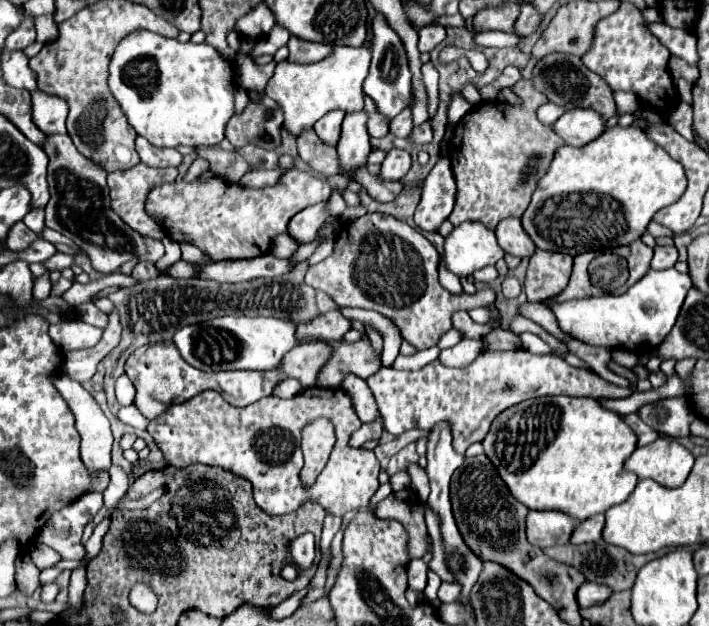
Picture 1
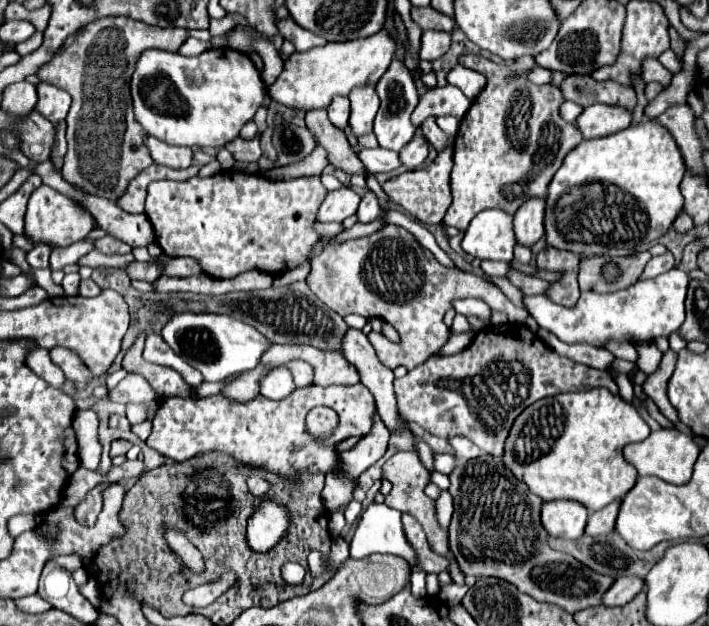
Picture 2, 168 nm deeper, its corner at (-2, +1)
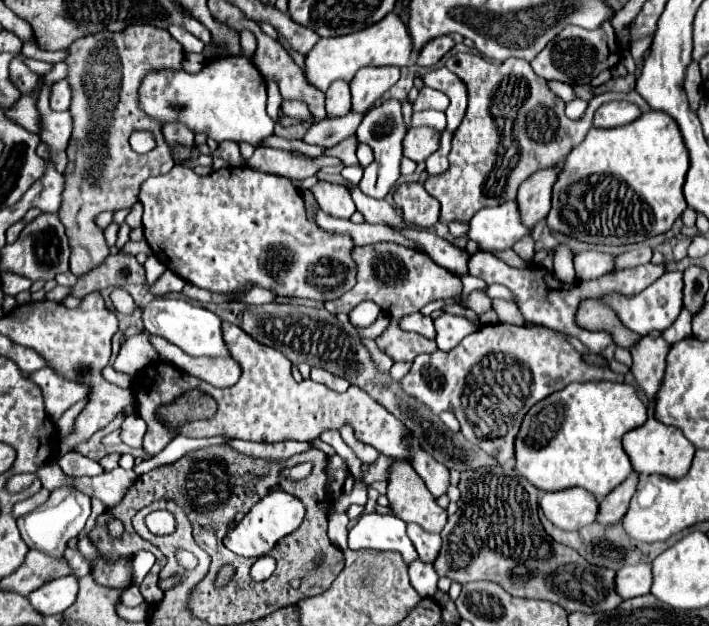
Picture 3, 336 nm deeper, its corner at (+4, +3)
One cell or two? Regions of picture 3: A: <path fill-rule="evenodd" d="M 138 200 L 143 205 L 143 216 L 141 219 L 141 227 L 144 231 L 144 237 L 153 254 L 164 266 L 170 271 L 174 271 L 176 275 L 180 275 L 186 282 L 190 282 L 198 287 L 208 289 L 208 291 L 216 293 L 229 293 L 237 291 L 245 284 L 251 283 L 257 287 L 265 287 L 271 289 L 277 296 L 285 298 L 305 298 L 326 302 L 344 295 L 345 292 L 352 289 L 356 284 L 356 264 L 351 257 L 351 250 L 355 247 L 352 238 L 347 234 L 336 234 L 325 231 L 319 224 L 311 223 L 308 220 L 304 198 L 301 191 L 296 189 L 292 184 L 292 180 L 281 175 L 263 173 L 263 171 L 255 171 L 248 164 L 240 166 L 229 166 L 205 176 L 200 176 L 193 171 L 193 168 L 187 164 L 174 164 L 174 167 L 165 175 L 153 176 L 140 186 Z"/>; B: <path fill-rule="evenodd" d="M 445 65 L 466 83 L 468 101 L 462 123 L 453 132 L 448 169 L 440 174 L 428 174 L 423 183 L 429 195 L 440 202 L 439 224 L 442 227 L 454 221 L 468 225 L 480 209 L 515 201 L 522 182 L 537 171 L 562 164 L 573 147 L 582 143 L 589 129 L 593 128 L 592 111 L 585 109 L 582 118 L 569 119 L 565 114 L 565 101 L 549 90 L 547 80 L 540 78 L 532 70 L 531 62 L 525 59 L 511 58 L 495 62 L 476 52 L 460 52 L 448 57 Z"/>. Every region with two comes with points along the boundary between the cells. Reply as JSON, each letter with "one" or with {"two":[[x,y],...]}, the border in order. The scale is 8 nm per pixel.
{"A":"one","B":"one"}

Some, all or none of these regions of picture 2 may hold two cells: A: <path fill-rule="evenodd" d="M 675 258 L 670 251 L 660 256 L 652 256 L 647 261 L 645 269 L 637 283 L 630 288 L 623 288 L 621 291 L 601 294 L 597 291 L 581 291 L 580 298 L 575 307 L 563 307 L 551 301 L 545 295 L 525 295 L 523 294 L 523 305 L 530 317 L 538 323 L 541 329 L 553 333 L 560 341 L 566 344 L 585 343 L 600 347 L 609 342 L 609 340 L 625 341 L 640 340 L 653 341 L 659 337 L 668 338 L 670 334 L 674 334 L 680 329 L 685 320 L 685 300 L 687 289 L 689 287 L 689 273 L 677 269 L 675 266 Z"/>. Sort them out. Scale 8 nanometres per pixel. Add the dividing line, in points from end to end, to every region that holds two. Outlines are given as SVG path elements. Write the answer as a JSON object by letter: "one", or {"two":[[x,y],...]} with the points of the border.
{"A":{"two":[[675,266],[651,278],[639,280]]}}

